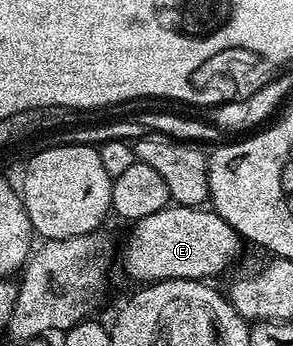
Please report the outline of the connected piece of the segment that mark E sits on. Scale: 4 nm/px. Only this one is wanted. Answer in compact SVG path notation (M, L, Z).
M168 206L164 210L156 210L156 214L148 214L148 218L140 218L129 225L130 233L126 236L126 245L121 245L120 260L122 268L134 280L142 280L143 285L153 284L159 280L200 280L213 281L213 276L226 272L242 256L244 241L238 231L217 212L206 206L183 208Z

